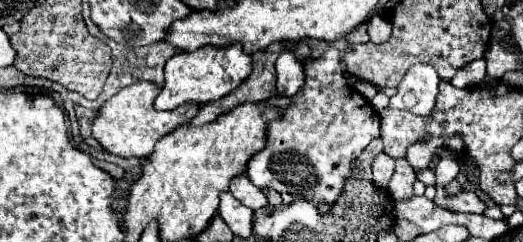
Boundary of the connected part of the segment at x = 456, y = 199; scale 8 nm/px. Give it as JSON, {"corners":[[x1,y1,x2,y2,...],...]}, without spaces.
{"corners":[[437,188,435,200,437,206,451,210,451,212,465,212,465,214,483,214,485,204,479,200,475,192,461,192,461,194,447,194,443,188]]}

